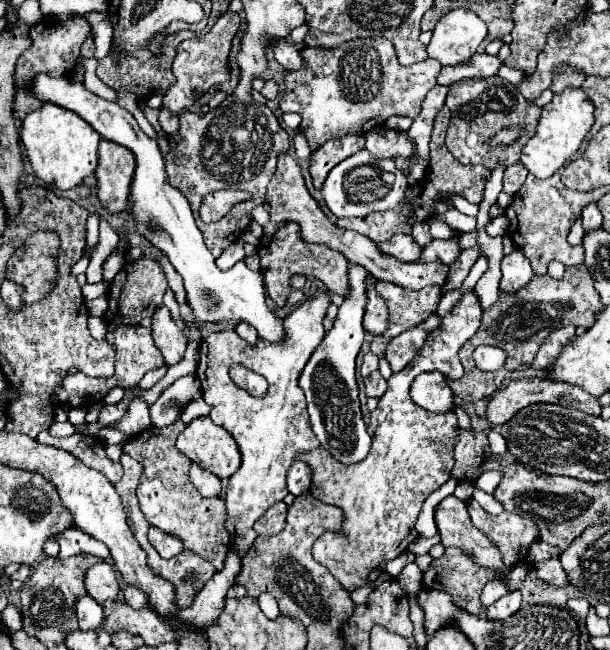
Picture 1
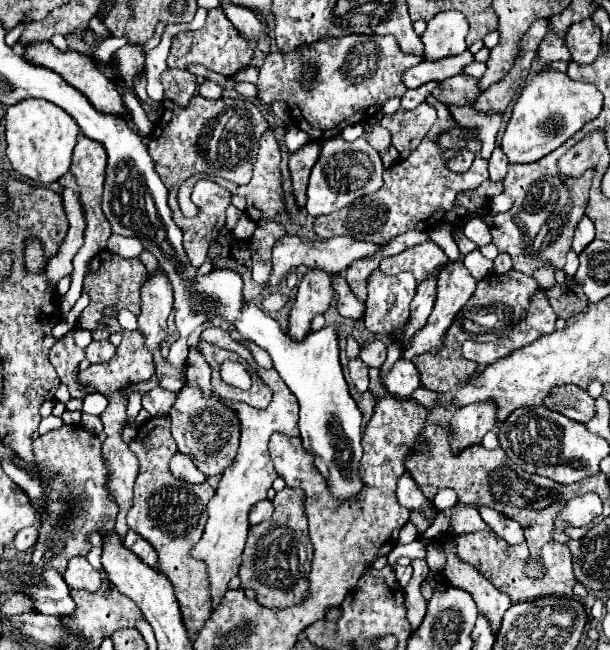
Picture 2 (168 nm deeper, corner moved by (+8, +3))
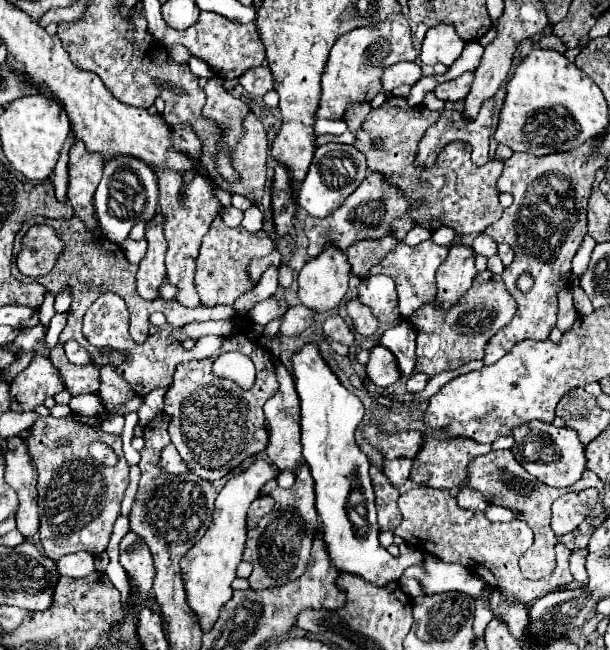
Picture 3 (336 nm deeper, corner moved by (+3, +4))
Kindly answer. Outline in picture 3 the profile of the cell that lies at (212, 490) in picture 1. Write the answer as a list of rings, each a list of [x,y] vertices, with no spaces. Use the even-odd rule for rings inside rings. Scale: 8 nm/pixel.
[[[169,444],[163,452],[161,452],[161,464],[159,464],[165,472],[171,472],[171,474],[187,474],[189,472],[189,466],[181,460],[179,452],[175,450],[173,444]]]

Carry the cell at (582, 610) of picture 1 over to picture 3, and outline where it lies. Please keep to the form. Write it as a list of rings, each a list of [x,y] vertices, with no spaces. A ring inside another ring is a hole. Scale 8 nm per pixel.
[[[429,486],[413,488],[399,496],[399,510],[403,514],[401,526],[395,528],[395,534],[401,536],[405,542],[417,546],[419,550],[425,550],[437,558],[441,558],[447,564],[461,564],[467,568],[475,568],[475,572],[493,588],[499,588],[505,596],[525,600],[525,604],[533,604],[533,600],[545,596],[547,592],[565,590],[573,576],[569,569],[571,550],[557,544],[557,568],[555,572],[539,582],[529,582],[521,576],[517,558],[525,552],[525,548],[531,546],[531,528],[521,522],[513,520],[507,524],[489,522],[483,512],[469,512],[457,506],[455,498],[449,494],[449,490],[437,490]]]

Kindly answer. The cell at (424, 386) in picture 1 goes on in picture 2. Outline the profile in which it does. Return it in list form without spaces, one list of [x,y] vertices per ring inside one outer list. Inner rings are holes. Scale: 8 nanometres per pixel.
[[[400,357],[394,363],[394,367],[382,377],[382,383],[390,393],[396,393],[400,397],[410,397],[412,391],[420,387],[420,377],[414,363]]]

